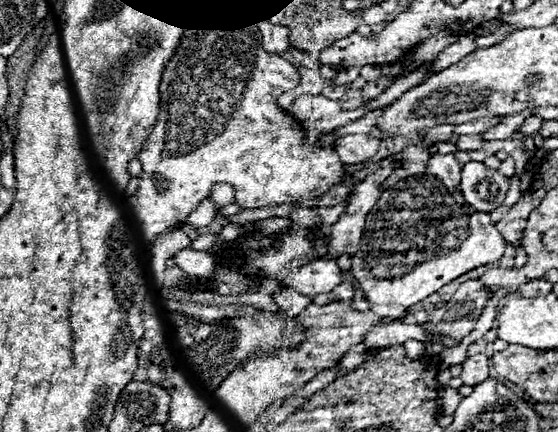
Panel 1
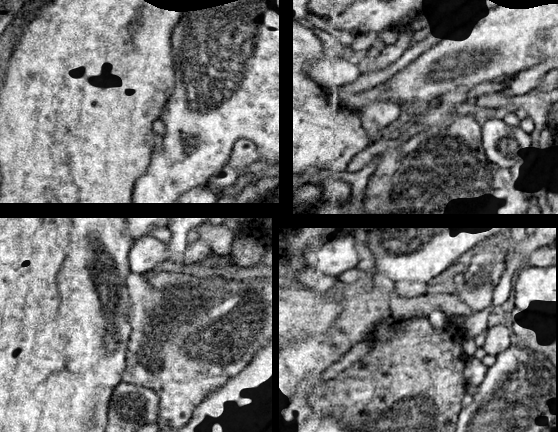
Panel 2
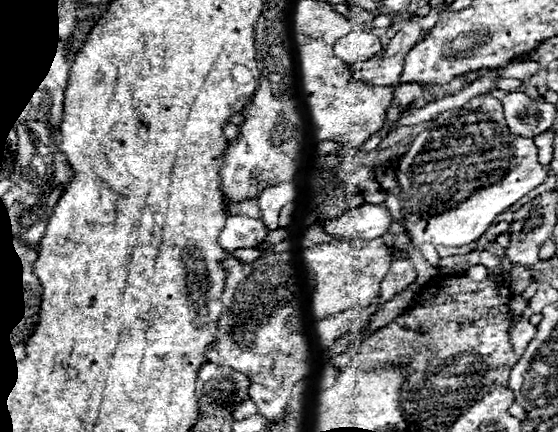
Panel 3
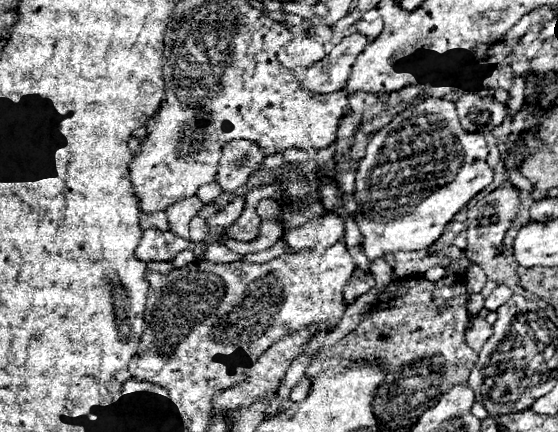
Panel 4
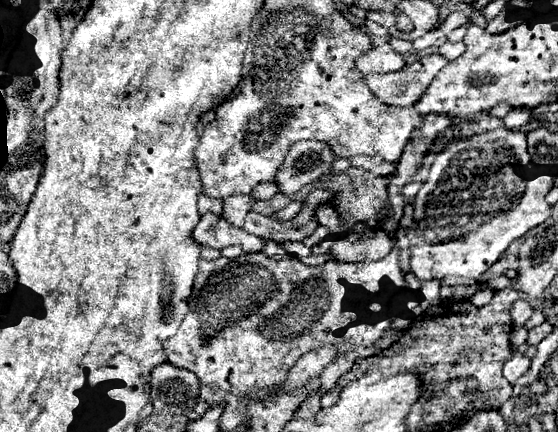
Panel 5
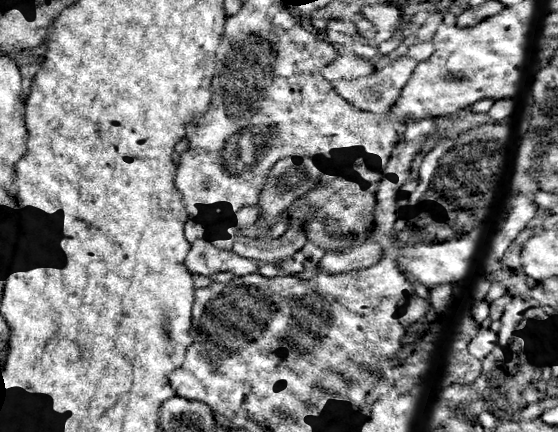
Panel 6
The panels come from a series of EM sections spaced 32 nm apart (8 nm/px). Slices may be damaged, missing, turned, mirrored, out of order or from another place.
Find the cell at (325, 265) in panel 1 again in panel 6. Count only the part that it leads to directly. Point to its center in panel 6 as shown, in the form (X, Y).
(364, 254)

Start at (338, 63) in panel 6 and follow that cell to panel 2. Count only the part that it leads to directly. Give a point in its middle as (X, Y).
(333, 73)

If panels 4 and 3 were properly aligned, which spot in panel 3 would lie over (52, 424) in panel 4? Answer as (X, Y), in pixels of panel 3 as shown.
(119, 404)

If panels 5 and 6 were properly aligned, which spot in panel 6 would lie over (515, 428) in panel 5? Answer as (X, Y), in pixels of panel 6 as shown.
(492, 405)

